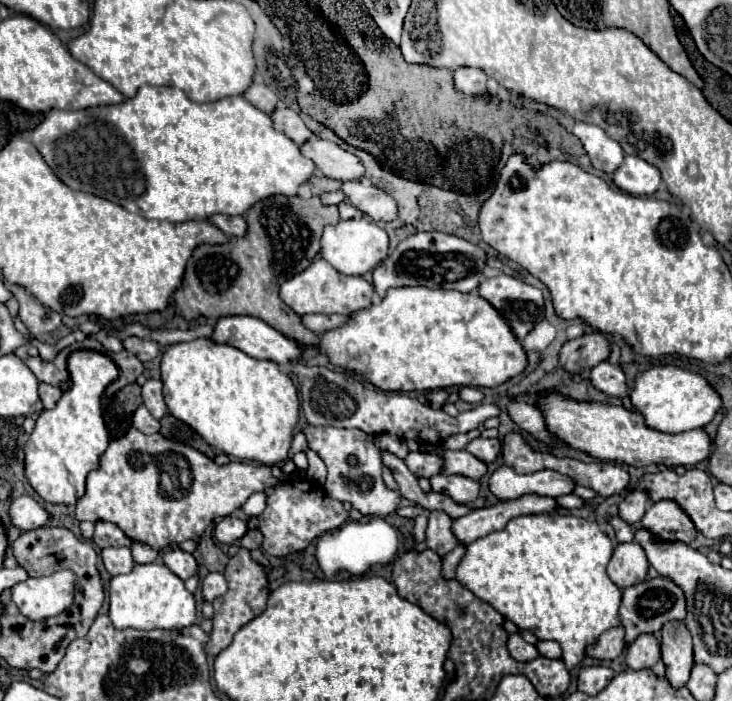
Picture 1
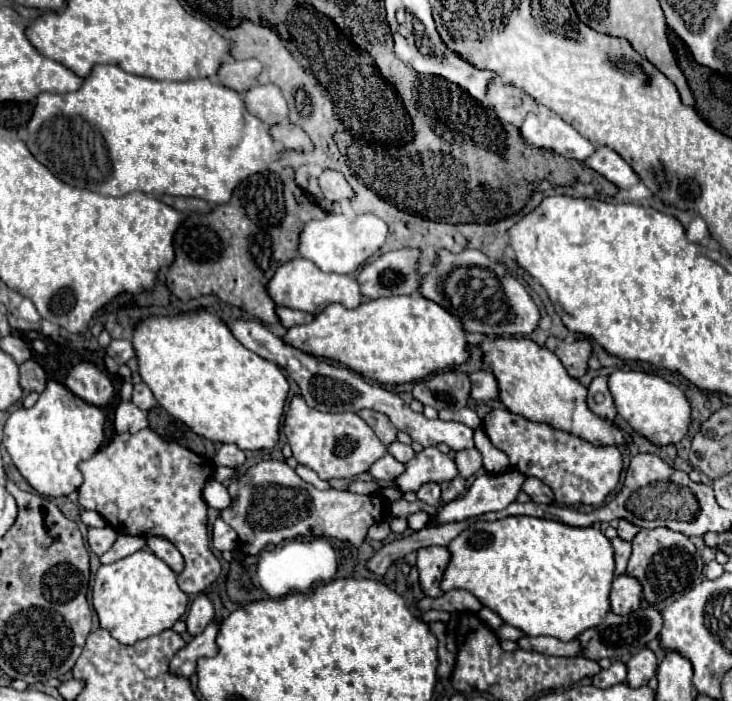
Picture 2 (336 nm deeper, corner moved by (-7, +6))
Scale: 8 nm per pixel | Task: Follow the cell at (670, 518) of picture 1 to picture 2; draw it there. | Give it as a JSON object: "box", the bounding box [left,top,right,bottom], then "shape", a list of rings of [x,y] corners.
{"box":[628,526,704,604],"shape":[[[664,526],[652,530],[640,530],[632,540],[632,556],[628,562],[628,574],[636,576],[644,588],[644,598],[650,604],[662,602],[664,598],[688,590],[702,576],[704,562],[698,558],[694,542],[680,532],[668,530]]]}

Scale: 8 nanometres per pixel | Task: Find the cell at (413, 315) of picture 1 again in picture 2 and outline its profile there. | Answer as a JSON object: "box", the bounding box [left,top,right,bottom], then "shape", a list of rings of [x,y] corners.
{"box":[282,294,470,384],"shape":[[[422,294],[366,300],[354,310],[342,304],[330,304],[310,324],[288,328],[282,340],[316,358],[328,358],[328,360],[346,364],[348,368],[356,370],[364,378],[376,380],[380,384],[406,384],[406,382],[424,380],[434,372],[456,368],[468,362],[470,358],[466,330],[460,318],[456,318],[454,314],[448,314],[448,310],[444,310],[442,306],[436,306],[436,302],[428,302],[428,298],[424,298]]]}

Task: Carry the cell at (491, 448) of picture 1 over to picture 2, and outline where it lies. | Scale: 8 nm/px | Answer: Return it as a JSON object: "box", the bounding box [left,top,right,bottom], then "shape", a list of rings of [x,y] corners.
{"box":[454,448,482,478],"shape":[[[472,448],[472,450],[460,450],[454,460],[458,464],[460,476],[464,476],[464,478],[476,474],[482,468],[482,454],[476,448]]]}

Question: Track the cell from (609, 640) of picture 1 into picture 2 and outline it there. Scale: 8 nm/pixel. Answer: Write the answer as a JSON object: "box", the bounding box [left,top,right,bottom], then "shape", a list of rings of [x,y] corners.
{"box":[518,636,580,656],"shape":[[[524,636],[518,640],[522,650],[534,650],[534,652],[542,652],[548,656],[578,656],[580,650],[580,640],[570,640],[570,642],[562,642],[558,638],[552,636],[538,636],[538,638],[530,638]]]}

